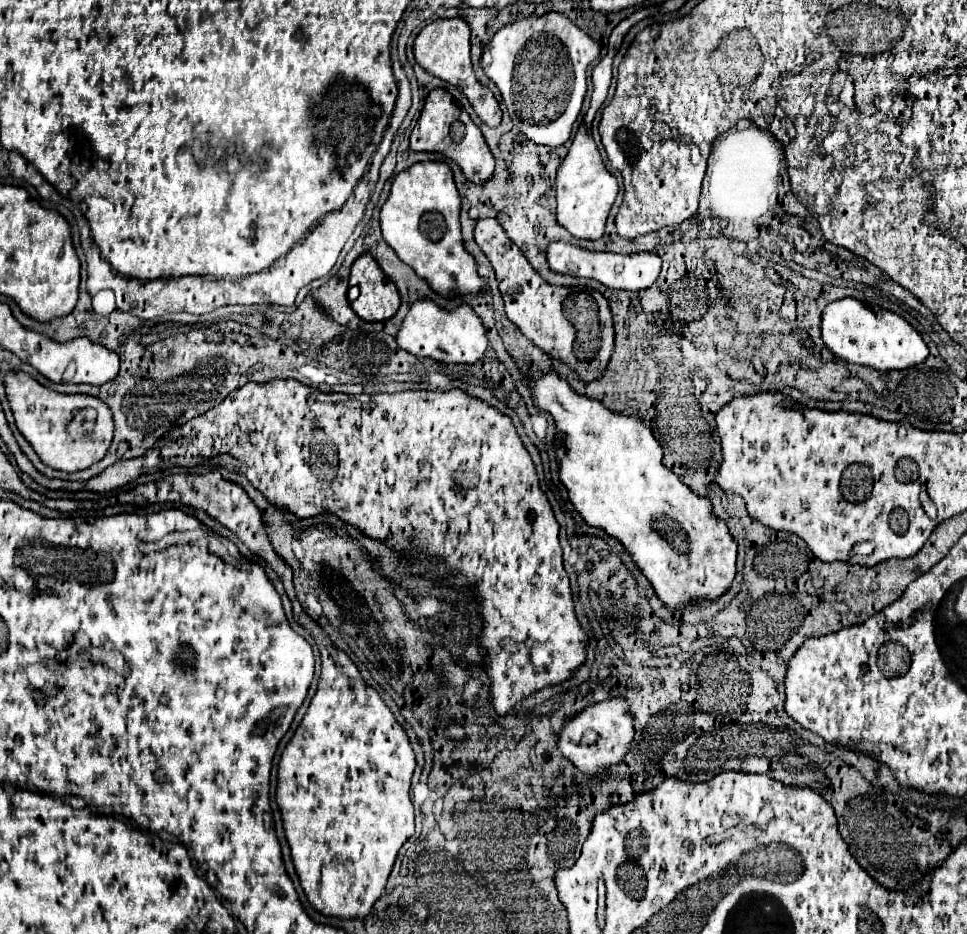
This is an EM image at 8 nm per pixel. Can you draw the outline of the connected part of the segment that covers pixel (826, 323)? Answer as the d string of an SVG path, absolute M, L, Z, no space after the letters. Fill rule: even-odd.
M855 298L835 300L821 314L821 336L829 352L851 364L863 364L875 370L903 370L921 364L927 356L927 344L919 332L893 312L877 316L869 306Z

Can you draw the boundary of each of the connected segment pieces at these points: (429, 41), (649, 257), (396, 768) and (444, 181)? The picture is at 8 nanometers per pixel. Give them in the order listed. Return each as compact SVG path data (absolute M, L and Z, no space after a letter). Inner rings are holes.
M449 18L449 20L433 20L431 24L427 24L415 38L413 42L413 54L415 60L421 68L425 68L429 74L453 84L455 88L459 88L471 102L471 106L475 108L475 112L479 114L479 118L491 126L497 128L501 124L501 108L499 102L495 100L493 92L485 86L481 86L473 74L473 66L471 66L471 56L469 56L469 26L465 20L461 18Z
M551 242L547 246L547 262L553 272L569 274L577 278L591 278L615 290L645 290L661 274L661 258L655 252L637 252L637 254L623 256L611 252L591 252L565 242Z
M340 651L339 658L335 658L333 666L322 665L317 690L313 702L309 704L311 710L305 714L303 722L287 744L277 776L277 804L281 808L285 836L291 846L291 856L301 886L309 902L319 912L339 918L365 918L369 914L371 906L385 890L387 876L395 864L399 848L415 832L413 804L409 798L415 752L409 744L405 728L395 724L391 710L373 688L365 686L367 704L357 700L353 686L359 680L359 670L343 651Z
M419 162L399 172L381 208L383 240L397 252L401 262L409 264L441 296L485 290L473 256L463 248L459 208L461 198L453 182L453 172L445 162Z

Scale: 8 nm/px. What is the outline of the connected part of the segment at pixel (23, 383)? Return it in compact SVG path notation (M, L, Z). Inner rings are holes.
M25 372L7 374L5 388L17 428L47 466L79 472L107 454L113 440L113 416L103 400L87 394L59 394L41 386Z

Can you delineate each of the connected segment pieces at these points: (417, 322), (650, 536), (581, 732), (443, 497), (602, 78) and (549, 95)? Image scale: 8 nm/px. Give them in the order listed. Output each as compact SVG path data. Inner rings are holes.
M417 300L411 306L399 328L397 344L413 356L427 356L445 364L473 364L483 358L485 350L489 348L481 318L473 312L469 304L459 304L451 310L445 310L433 300Z
M531 372L525 380L533 388L537 408L549 412L555 420L555 440L563 450L557 450L561 462L559 478L565 484L569 498L577 512L589 526L603 528L607 534L619 538L629 550L631 558L639 564L645 578L655 588L657 596L671 608L685 606L693 598L721 596L735 576L737 544L731 538L723 520L711 512L711 502L697 496L661 462L663 450L655 440L649 426L635 416L623 416L607 410L599 400L575 394L565 380L557 374L533 378Z
M615 696L591 704L585 710L577 712L573 718L567 718L557 738L557 750L583 774L595 778L623 760L629 752L634 733L635 716L631 712L629 700L623 696Z
M273 378L269 382L247 382L235 392L229 392L229 396L213 410L189 420L181 426L181 464L191 462L193 456L209 456L217 458L221 466L245 466L245 476L253 486L257 486L259 492L267 496L271 504L277 504L281 508L289 508L297 518L315 516L323 510L333 512L347 524L353 524L361 528L371 538L389 540L389 546L399 550L409 550L413 540L413 550L421 552L421 560L413 560L413 574L429 574L435 572L435 580L441 578L455 586L475 586L481 596L481 616L485 622L485 630L479 636L479 644L487 650L489 658L489 676L491 676L491 696L493 706L499 716L505 716L513 706L517 706L523 698L527 698L531 692L549 686L559 684L567 680L577 666L585 660L585 644L587 636L581 630L575 612L573 612L573 600L571 600L571 588L569 588L569 576L563 568L561 558L561 546L559 546L559 524L555 520L553 508L545 496L545 492L539 486L539 476L535 472L535 464L531 460L531 454L523 446L513 422L509 416L501 414L497 408L489 406L481 398L469 396L465 390L449 390L449 392L429 392L429 390L405 390L395 394L341 394L341 392L321 392L317 388L305 386L293 378L281 380Z
M609 52L601 62L593 68L593 96L591 96L591 106L587 114L583 116L583 124L577 130L577 136L569 148L569 154L559 166L557 178L555 178L555 192L557 192L557 222L567 228L575 238L583 240L599 240L605 232L605 220L609 216L609 210L617 198L619 184L617 180L607 172L601 154L597 150L597 144L593 142L591 136L591 122L595 118L595 112L603 106L609 84L611 84L611 66L613 66L615 52Z
M547 12L539 18L523 18L497 30L491 42L487 44L487 54L491 56L491 62L483 62L483 70L489 80L493 80L499 88L513 124L529 140L545 146L561 146L569 140L573 124L581 112L581 104L587 90L587 66L599 58L599 52L601 46L583 30L579 30L567 16L559 12Z

